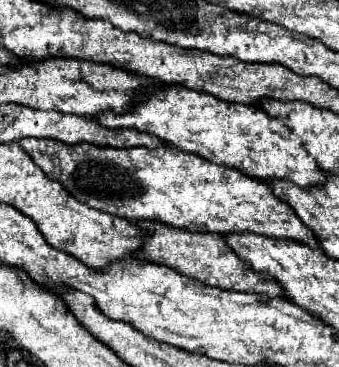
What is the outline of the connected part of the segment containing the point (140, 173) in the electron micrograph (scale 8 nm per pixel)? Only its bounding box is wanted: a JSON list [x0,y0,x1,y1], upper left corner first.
[19,139,317,247]

